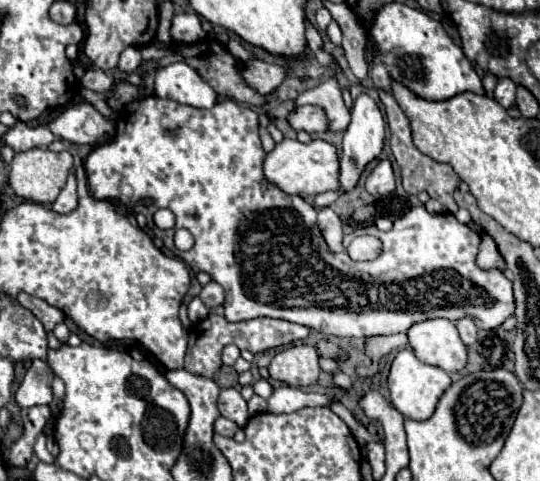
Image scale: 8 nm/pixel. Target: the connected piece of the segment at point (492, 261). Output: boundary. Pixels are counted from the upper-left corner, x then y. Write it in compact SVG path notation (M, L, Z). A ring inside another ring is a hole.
M481 235L483 241L481 241L481 253L477 255L477 265L481 265L483 269L489 269L489 267L501 267L507 275L507 267L505 267L505 261L501 259L499 251L497 251L497 245L495 241L489 237L489 235Z

